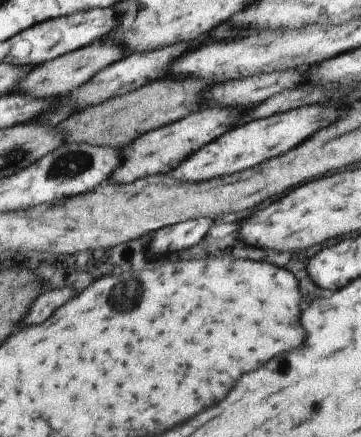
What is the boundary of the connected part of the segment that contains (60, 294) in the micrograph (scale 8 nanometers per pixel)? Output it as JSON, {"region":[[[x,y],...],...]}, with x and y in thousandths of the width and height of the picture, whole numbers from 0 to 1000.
{"region":[[[199,654],[114,670],[83,700],[80,714],[72,714],[61,751],[83,746],[83,741],[116,741],[116,732],[133,732],[155,705],[166,705],[177,691],[188,691],[199,682],[199,673],[211,673]]]}

